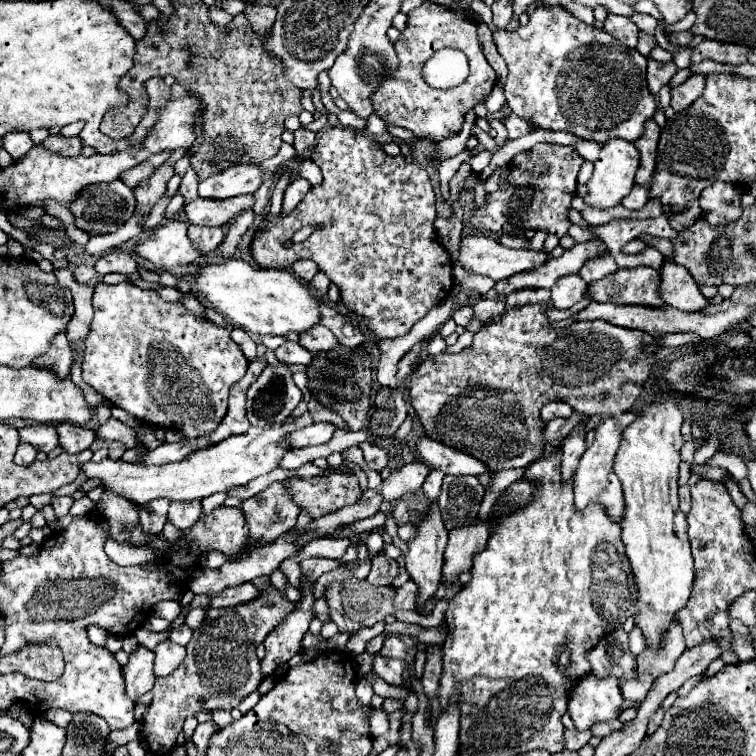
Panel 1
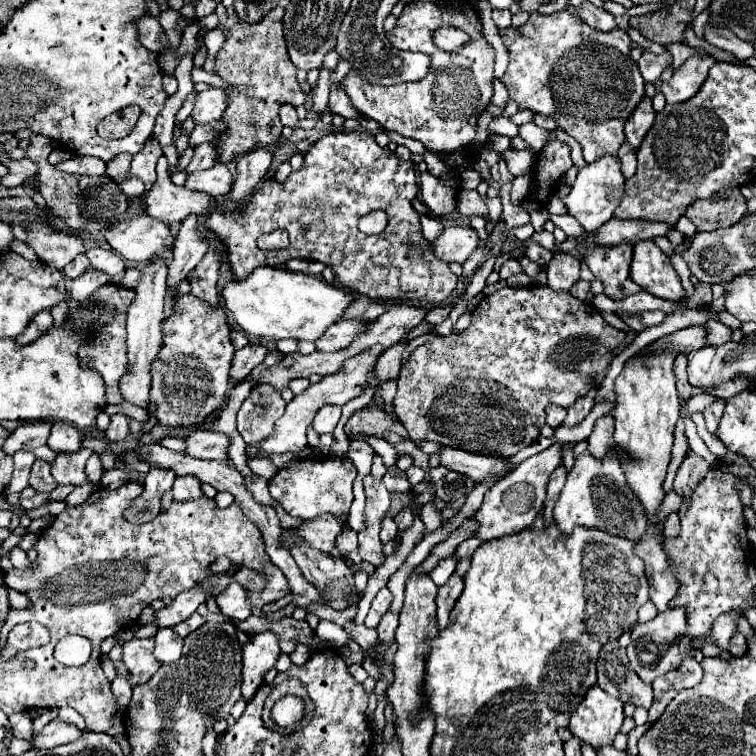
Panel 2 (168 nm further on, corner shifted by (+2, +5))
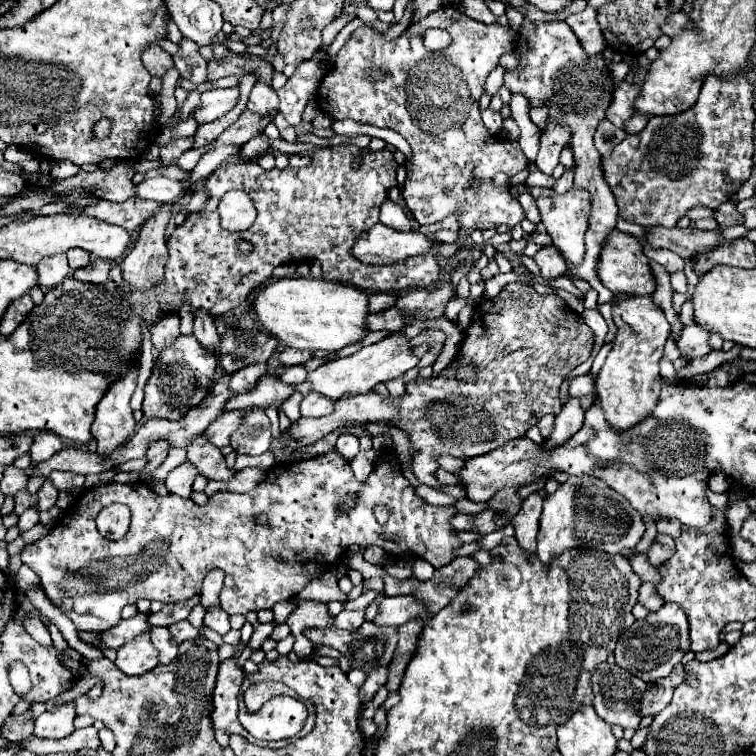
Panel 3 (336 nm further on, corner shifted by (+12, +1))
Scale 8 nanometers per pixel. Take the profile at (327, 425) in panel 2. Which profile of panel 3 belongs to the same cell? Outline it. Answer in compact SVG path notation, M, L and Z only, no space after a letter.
M308 393L300 403L300 413L302 417L326 417L332 413L332 401L322 395Z

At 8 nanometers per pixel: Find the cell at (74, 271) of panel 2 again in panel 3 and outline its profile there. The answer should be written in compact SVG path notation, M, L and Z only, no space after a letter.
M54 255L52 259L44 259L38 267L38 279L44 287L56 287L70 275L70 265L66 255Z

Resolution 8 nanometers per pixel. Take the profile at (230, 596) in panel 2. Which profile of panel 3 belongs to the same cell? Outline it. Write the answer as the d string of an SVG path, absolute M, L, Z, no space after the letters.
M212 607L206 611L204 623L214 629L220 635L226 635L230 631L230 621L228 621L228 613L222 607Z

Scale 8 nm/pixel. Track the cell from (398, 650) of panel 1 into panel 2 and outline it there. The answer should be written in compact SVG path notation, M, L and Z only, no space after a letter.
M394 611L384 613L382 619L380 619L380 625L376 627L376 629L378 629L378 637L380 637L380 641L388 645L388 643L394 639L394 631L396 631L396 627L398 627L398 613L394 613Z

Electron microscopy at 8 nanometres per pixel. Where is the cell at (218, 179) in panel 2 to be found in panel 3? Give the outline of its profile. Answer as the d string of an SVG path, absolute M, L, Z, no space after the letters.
M168 177L144 179L142 183L136 185L136 197L160 201L160 203L180 201L190 193L188 189L184 189L182 183L184 183L184 179L168 179Z

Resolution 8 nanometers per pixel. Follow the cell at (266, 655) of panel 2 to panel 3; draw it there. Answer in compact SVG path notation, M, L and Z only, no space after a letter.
M228 657L220 663L220 677L216 681L216 711L212 713L214 729L226 729L230 735L242 735L250 743L254 737L238 721L238 691L244 681L244 669L238 665L236 657Z

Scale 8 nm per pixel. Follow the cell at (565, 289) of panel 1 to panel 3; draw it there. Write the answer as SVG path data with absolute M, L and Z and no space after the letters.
M544 247L540 253L534 255L534 261L540 267L540 275L544 281L554 281L558 277L564 277L568 271L566 261L556 251L556 247Z

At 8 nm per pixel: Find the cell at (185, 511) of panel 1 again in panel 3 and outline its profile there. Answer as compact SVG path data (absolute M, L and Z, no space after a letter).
M182 463L180 467L176 467L168 477L166 477L166 487L170 493L180 495L180 497L190 497L192 493L192 483L196 479L198 471L196 467L192 467L192 463Z

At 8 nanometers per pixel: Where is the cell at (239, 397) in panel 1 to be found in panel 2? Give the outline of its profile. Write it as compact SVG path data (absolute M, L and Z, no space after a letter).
M248 343L246 347L238 349L234 359L232 359L232 369L230 369L230 377L234 381L242 381L246 379L246 375L264 361L268 349L260 343Z

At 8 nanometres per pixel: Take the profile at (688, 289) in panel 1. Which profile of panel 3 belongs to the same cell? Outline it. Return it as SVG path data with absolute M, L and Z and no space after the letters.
M618 229L608 239L608 247L604 247L604 255L600 255L600 279L614 295L628 295L628 297L642 297L652 295L656 289L656 279L650 271L648 257L642 253L642 245L636 237L628 233L620 233Z

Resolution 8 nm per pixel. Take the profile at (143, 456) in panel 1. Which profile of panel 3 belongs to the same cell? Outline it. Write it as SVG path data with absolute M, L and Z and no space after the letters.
M252 407L248 409L240 409L240 411L226 411L220 419L216 419L216 423L212 423L212 427L208 427L208 431L204 433L204 437L216 445L218 449L230 445L230 435L236 431L236 427L240 425L240 419L246 411L250 411Z

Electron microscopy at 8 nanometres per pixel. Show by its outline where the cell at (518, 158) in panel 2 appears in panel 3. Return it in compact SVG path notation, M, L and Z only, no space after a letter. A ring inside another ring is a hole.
M448 5L448 7L442 7L434 13L430 13L428 17L420 19L418 23L410 25L406 31L402 31L392 41L384 41L382 33L372 27L366 27L366 25L358 27L350 35L346 45L340 49L340 53L336 55L334 67L326 73L326 77L318 89L318 105L332 119L348 117L348 119L368 123L374 127L390 127L390 129L398 131L410 143L414 157L410 161L406 161L408 175L406 175L406 181L402 187L402 197L404 197L408 209L412 211L414 219L420 225L436 223L436 221L444 219L448 213L454 213L456 209L462 207L460 239L456 243L442 243L440 251L438 251L438 255L442 255L442 257L456 255L462 249L462 245L466 243L466 237L470 237L470 233L478 227L480 229L490 229L490 227L498 227L498 225L514 227L526 217L522 205L518 203L518 199L514 199L510 195L508 187L496 187L492 183L492 177L500 171L512 177L518 171L528 167L528 159L524 157L518 143L508 143L504 139L500 143L498 135L490 135L488 129L484 127L484 123L480 119L480 111L478 111L478 101L484 91L484 81L486 81L488 73L498 65L500 55L512 51L514 45L516 45L514 29L502 27L498 23L484 25L480 21L470 19L458 7ZM428 27L446 29L452 35L452 45L440 53L426 51L422 45L422 35ZM370 67L380 67L380 69L388 71L388 77L382 81L370 81L370 77L366 73Z

